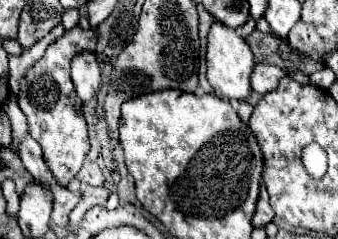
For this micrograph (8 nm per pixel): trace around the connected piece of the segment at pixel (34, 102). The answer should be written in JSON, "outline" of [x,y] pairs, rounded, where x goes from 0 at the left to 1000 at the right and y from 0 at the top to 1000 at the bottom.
{"outline":[[[219,113],[195,130],[183,163],[154,180],[130,238],[107,255],[59,339],[59,397],[53,448],[83,498],[89,565],[118,598],[136,690],[148,699],[154,732],[178,774],[201,774],[243,699],[243,674],[266,623],[254,506],[243,473],[243,423],[225,397],[225,372],[207,331],[207,255],[231,213],[278,205],[284,197],[284,138],[272,121]]]}

